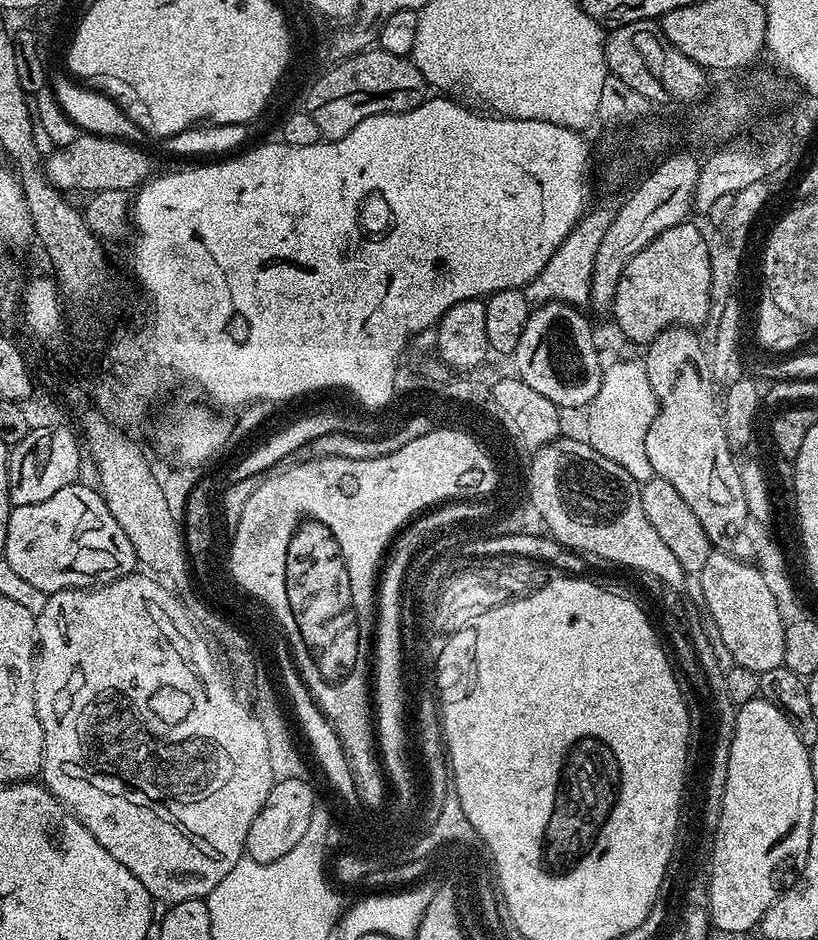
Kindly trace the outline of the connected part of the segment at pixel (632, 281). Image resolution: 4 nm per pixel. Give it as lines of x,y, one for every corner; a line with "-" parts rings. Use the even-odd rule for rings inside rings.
685,222
678,226
670,226
658,238
654,238
622,270
620,281
614,294
614,302
610,313
611,319
616,319
616,328
628,340
647,346
662,330
673,326
697,326
708,316
708,311
714,308
710,298
710,254
705,233
700,233
692,225

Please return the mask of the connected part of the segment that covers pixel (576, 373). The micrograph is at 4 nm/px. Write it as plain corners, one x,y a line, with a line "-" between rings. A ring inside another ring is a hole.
557,300
533,307
514,353
515,375
526,382
530,390
538,390
542,398
550,398
561,410
587,409
604,377
604,368
592,341
592,328
580,312
579,307

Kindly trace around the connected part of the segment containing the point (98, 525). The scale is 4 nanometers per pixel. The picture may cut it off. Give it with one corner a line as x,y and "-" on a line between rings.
84,482
62,486
46,502
13,507
8,515
2,558
30,586
38,586
38,590
49,594
87,585
91,576
103,572
108,572
108,580
121,580
138,568
130,538
114,522
114,514
110,514
99,491
95,487
87,488

